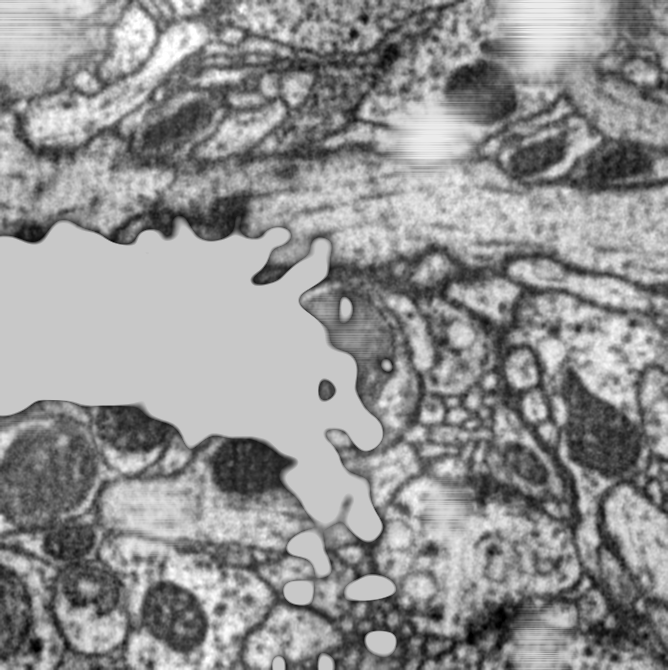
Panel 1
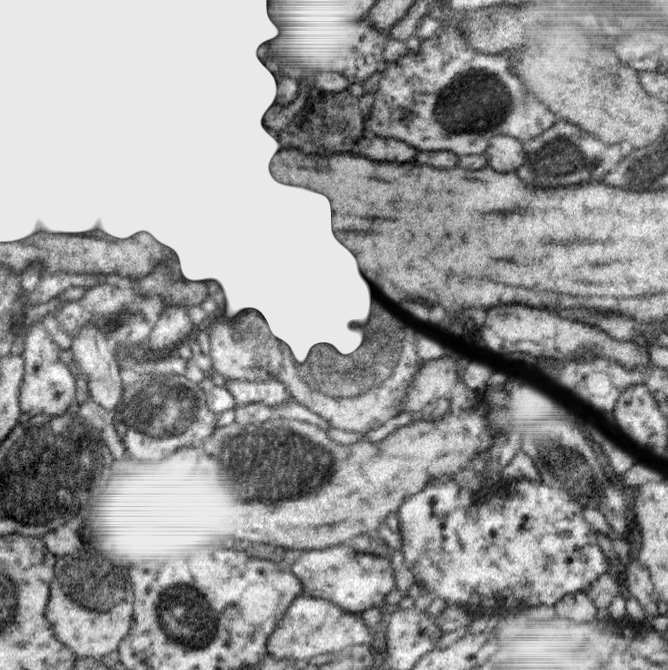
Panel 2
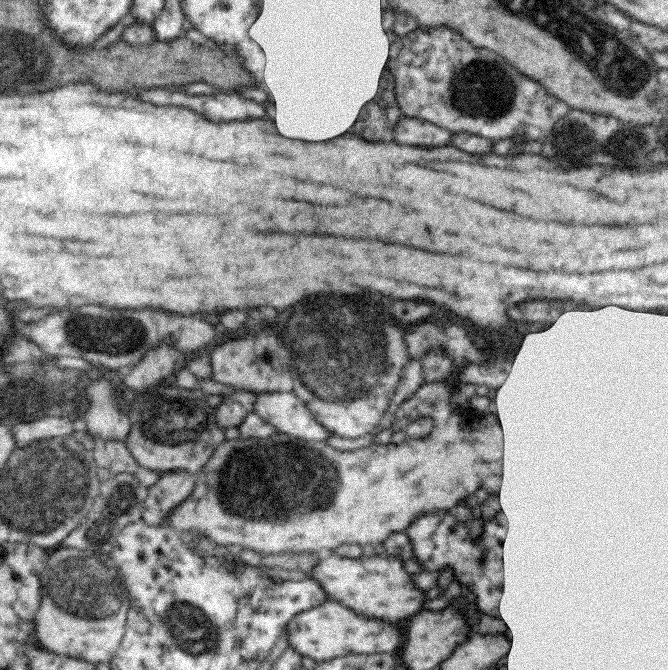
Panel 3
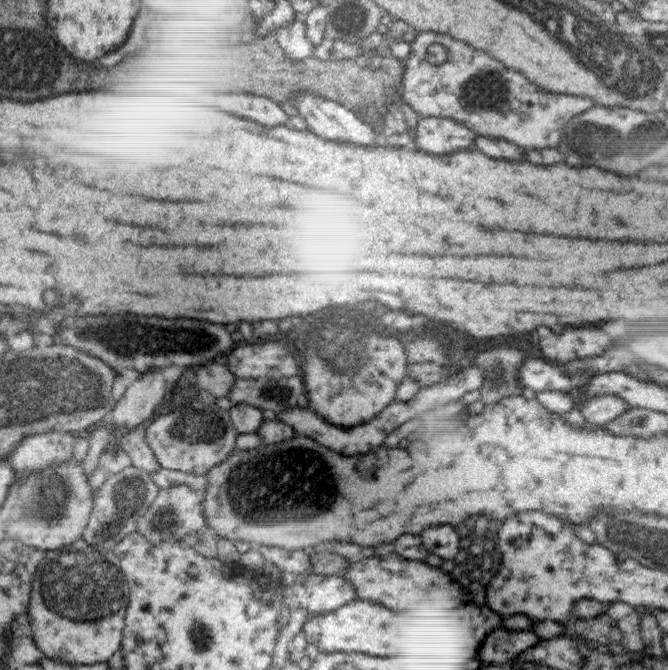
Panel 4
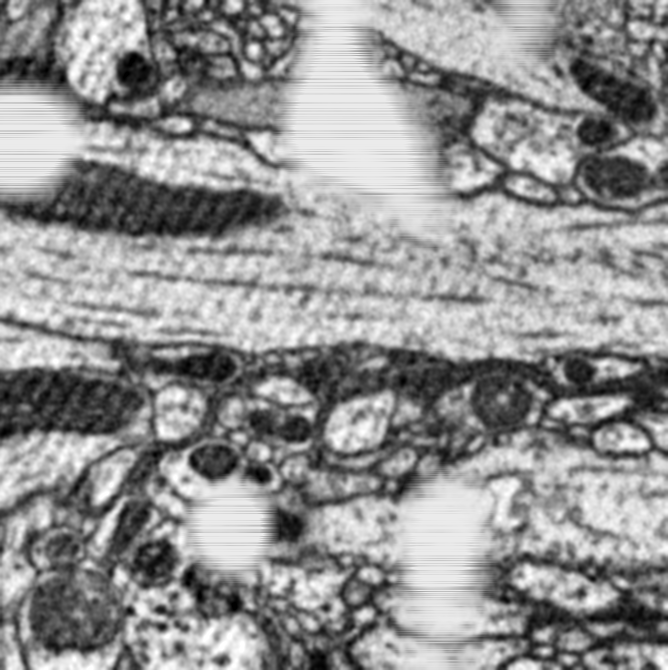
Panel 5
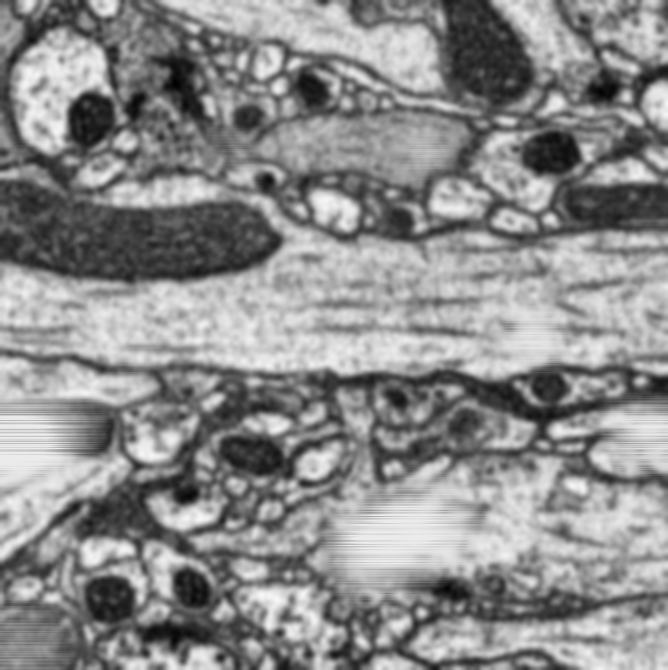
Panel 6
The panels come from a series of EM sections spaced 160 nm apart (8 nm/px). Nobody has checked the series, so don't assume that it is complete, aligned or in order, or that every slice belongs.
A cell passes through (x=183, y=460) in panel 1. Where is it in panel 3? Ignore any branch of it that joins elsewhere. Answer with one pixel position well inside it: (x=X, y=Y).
(x=173, y=488)

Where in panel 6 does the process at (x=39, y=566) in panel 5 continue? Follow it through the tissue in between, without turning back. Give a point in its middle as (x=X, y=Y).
(x=25, y=590)

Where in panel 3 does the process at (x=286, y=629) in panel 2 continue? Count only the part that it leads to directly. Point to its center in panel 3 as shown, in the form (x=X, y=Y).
(x=329, y=631)

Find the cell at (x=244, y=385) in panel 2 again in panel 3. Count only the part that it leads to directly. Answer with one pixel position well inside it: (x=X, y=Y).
(x=288, y=414)

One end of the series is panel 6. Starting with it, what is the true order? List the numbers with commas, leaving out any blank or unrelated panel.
6, 5, 4, 3, 2, 1

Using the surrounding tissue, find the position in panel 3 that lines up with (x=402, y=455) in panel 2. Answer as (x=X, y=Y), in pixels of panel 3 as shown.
(x=392, y=470)

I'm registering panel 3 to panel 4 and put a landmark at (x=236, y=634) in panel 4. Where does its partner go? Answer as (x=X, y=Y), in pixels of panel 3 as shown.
(x=236, y=634)

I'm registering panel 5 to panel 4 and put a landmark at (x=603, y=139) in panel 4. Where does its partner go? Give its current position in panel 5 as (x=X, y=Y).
(x=604, y=170)

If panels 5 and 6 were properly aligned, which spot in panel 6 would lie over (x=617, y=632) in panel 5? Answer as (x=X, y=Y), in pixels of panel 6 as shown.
(x=580, y=652)

